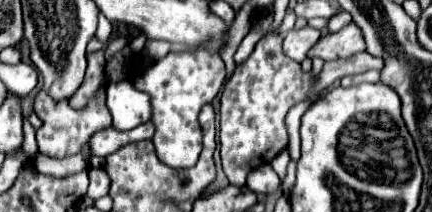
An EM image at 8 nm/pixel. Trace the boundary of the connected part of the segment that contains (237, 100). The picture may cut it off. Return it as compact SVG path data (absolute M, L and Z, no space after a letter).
M267 33L255 45L247 61L235 67L233 75L223 87L219 151L221 151L223 171L231 185L245 185L247 175L255 167L263 163L271 163L283 149L287 149L289 133L287 133L285 117L293 105L301 101L315 103L327 87L331 87L335 81L339 81L345 75L355 75L383 67L383 61L379 57L373 57L367 51L363 51L349 59L327 61L321 73L313 75L311 71L305 73L297 61L285 57L281 45L283 45L283 35Z

